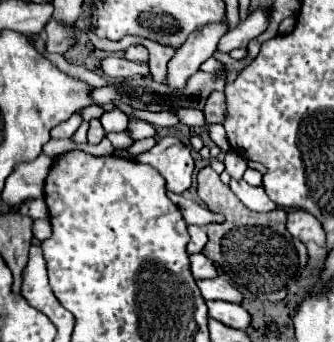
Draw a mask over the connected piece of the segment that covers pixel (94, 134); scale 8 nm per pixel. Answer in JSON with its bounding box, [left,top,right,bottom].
[89,118,105,144]

